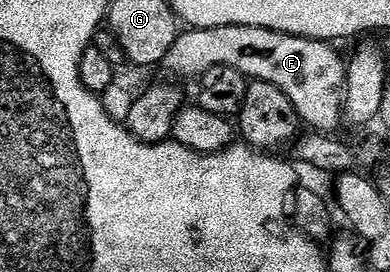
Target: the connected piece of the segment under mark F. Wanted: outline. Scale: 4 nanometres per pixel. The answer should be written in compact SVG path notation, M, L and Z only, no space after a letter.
M218 26L217 28L201 28L196 30L194 28L187 28L180 33L179 38L173 44L173 48L169 48L169 52L165 56L162 65L171 74L180 74L183 78L191 78L191 80L198 79L200 74L209 72L209 68L214 66L228 66L229 68L237 68L237 72L241 72L249 80L257 82L268 82L277 88L281 88L281 92L285 92L285 96L289 96L289 100L293 104L293 108L299 113L300 123L306 124L307 122L312 131L315 132L335 132L338 126L343 122L343 84L345 81L345 58L344 55L339 55L335 51L336 47L330 42L318 42L312 38L302 38L301 36L293 36L292 34L283 34L279 30L266 30L265 28L253 28L252 26Z

